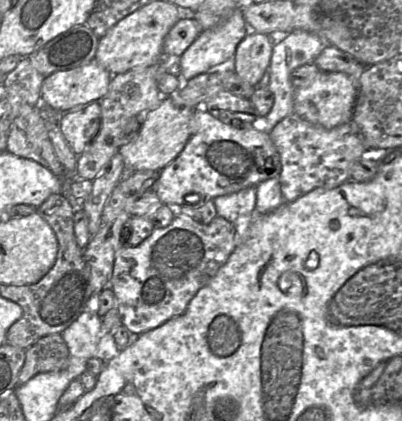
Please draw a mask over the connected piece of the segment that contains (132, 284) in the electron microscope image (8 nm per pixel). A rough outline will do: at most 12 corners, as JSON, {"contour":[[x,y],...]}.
{"contour":[[179,213],[122,247],[110,278],[141,335],[181,315],[235,228]]}

